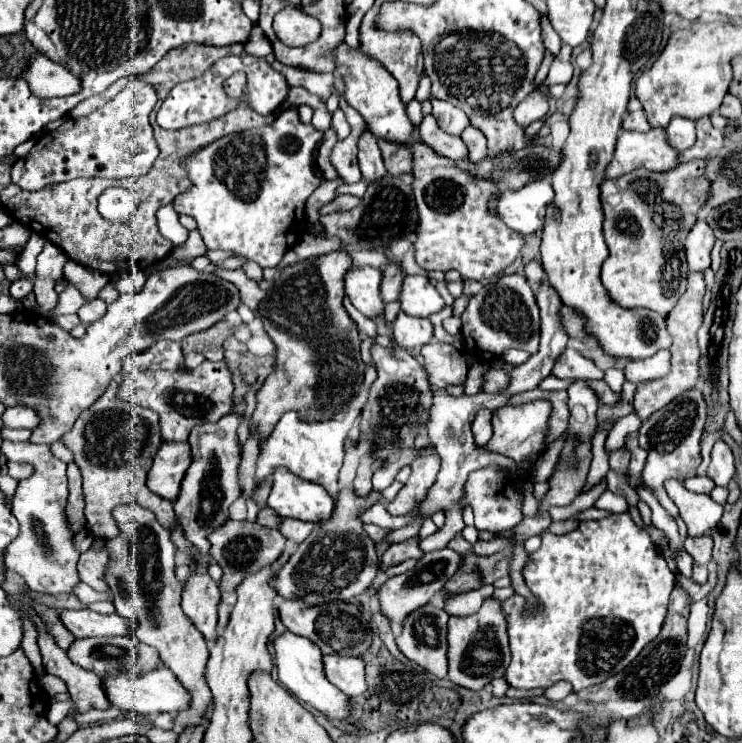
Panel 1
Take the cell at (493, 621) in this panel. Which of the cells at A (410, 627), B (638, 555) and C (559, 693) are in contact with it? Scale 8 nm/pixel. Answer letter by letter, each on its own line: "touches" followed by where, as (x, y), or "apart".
A: touches (448, 646)
B: touches (508, 637)
C: apart

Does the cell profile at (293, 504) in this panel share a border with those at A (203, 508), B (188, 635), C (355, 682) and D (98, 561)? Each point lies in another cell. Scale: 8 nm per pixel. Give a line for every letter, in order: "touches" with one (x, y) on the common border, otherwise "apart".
A: apart
B: apart
C: apart
D: apart

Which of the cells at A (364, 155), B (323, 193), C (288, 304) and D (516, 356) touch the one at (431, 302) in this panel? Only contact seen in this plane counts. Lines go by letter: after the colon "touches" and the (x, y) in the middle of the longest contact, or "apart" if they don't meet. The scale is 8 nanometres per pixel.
A: apart
B: apart
C: apart
D: apart

